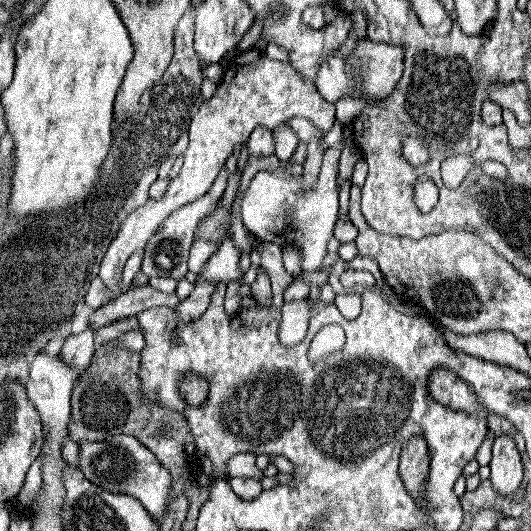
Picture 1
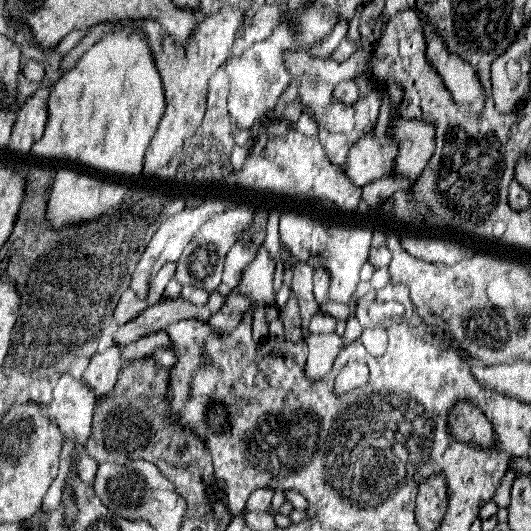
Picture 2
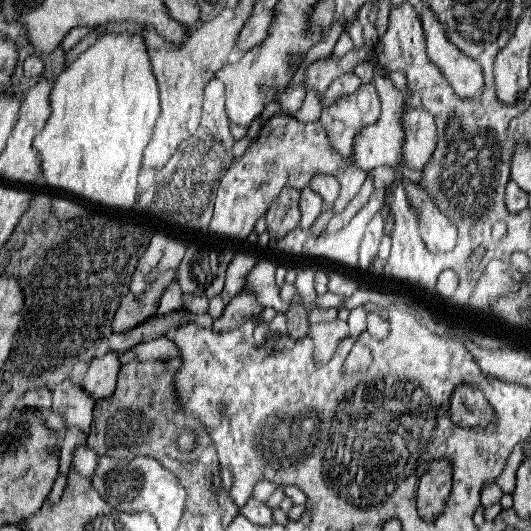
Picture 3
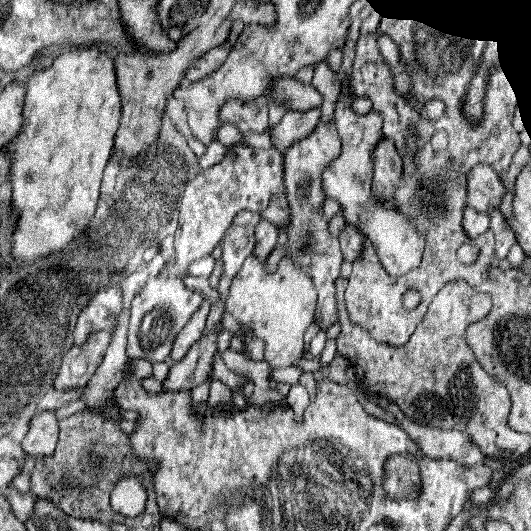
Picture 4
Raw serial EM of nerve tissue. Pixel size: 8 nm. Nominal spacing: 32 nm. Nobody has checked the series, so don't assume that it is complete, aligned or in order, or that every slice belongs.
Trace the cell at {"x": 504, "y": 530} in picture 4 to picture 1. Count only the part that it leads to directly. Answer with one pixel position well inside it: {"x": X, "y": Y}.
{"x": 348, "y": 501}

